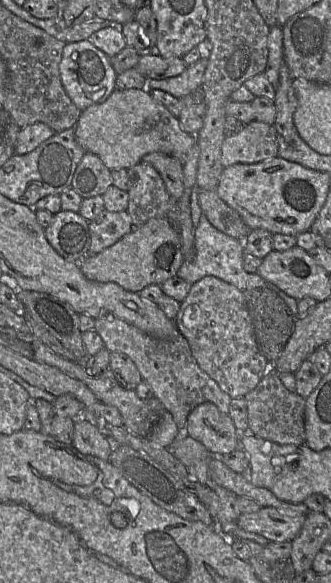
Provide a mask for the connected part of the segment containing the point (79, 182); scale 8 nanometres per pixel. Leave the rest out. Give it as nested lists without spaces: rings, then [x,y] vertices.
[[[87,152],[78,164],[71,189],[82,198],[103,195],[112,186],[112,170],[95,154]]]

